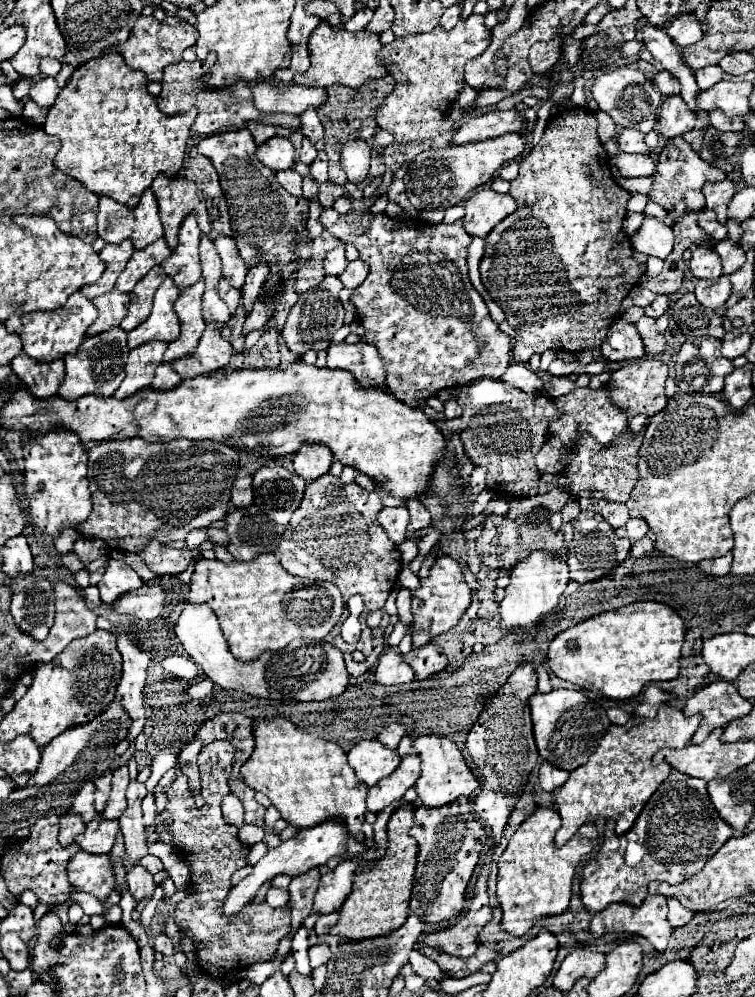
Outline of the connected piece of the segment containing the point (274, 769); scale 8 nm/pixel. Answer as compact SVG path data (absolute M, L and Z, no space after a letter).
M285 717L253 719L253 737L255 737L255 749L253 749L253 755L241 767L241 777L249 787L265 793L271 799L271 803L279 809L281 817L289 821L289 825L295 825L297 829L305 829L331 817L343 817L347 821L349 833L357 841L363 841L361 825L365 821L367 785L357 781L353 769L347 763L347 755L339 745L327 743L315 735L309 735L307 731L303 731L301 727L297 727Z

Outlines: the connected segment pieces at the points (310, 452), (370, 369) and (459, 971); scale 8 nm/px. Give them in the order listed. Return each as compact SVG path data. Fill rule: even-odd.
M305 443L293 457L293 467L299 477L307 483L325 475L333 463L333 453L329 447L317 443Z
M365 341L361 343L337 343L327 349L327 367L329 369L347 369L353 377L369 385L385 385L385 369L377 349Z
M479 945L477 953L473 957L469 957L469 959L457 959L453 955L437 953L437 949L431 949L431 947L421 947L421 949L423 949L423 953L427 957L431 957L433 961L437 961L441 969L449 971L449 975L457 977L457 979L461 979L461 977L465 977L465 975L469 975L473 971L479 971L485 963L489 963L491 959L497 957L497 951L491 951L491 949L483 947L483 945Z

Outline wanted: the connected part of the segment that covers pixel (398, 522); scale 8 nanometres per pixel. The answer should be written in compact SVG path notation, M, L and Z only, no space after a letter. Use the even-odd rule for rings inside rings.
M405 505L383 507L381 513L377 515L377 521L381 523L381 527L387 531L389 539L395 545L405 541L405 531L407 531L407 523L409 523L409 513L407 513Z

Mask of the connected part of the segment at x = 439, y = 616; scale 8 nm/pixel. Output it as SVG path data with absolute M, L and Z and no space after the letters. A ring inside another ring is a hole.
M437 557L435 565L429 571L429 577L421 581L421 587L413 593L413 601L411 601L413 619L415 619L413 647L421 647L431 639L435 639L437 635L455 627L469 605L471 605L471 589L463 579L459 563L453 557Z

